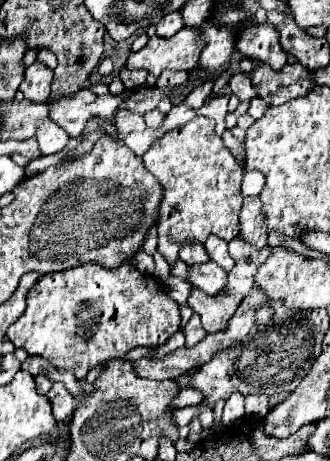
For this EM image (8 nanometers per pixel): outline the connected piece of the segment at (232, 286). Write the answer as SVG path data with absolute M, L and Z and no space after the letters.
M241 235L235 237L233 241L229 241L229 253L231 257L235 259L235 267L227 273L227 287L219 293L219 295L207 295L199 289L191 289L191 295L189 295L189 305L191 309L201 317L201 323L203 323L203 329L207 333L217 333L217 331L225 331L227 325L229 325L229 319L233 317L233 313L237 311L237 307L241 305L241 301L247 297L247 293L253 289L253 283L255 283L255 273L259 269L259 265L265 263L265 259L271 255L271 247L265 245L263 249L257 249L253 247L251 243L247 243Z

